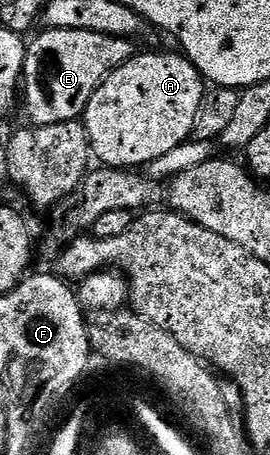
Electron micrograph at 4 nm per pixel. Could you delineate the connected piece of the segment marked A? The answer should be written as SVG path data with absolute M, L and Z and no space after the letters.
M137 52L94 91L82 124L101 166L127 170L143 167L193 136L206 82L187 57L176 53Z

